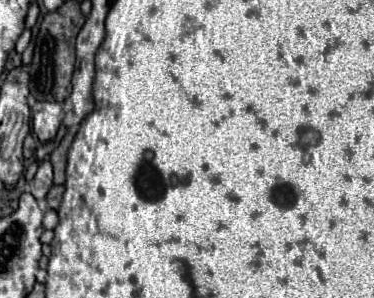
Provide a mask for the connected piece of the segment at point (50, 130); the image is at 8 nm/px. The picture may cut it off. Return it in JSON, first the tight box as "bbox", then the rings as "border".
{"bbox":[31,101,63,141],"border":[[[43,101],[35,103],[31,107],[33,113],[33,133],[39,137],[39,141],[49,141],[57,135],[59,125],[63,123],[63,109],[55,101]]]}

